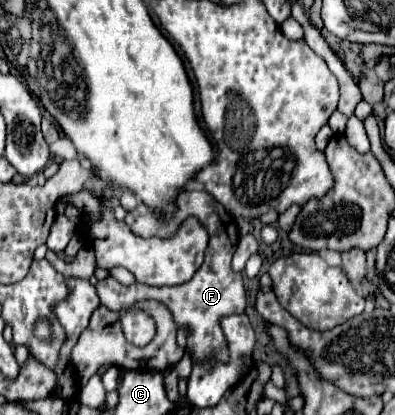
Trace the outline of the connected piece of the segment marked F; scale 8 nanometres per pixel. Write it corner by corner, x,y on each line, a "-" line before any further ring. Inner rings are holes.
183,191
177,199
177,215
171,223
161,225
155,223
155,217
151,215
151,211
145,205
139,205
133,213
129,213
125,217
125,223
129,225
129,229
143,237
171,237
177,233
181,221
195,217
201,221
201,225
205,225
207,233
209,233
209,247
205,251
205,261
201,265
201,269
195,273
195,277
183,285
175,285
171,287
151,287
147,285
121,285
115,279
103,279
97,283
97,295
101,299
101,303
113,311
121,311
121,325
123,332
129,343
137,345
137,347
145,347
147,343
151,343
156,335
156,324
153,318
141,311
127,311
135,299
157,299
163,301
175,315
175,321
179,327
191,327
191,335
187,339
186,348
189,349
193,363
197,363
197,359
205,359
205,355
209,355
209,351
217,353
219,359
225,359
225,341
223,341
223,331
219,327
219,319
231,313
245,313
245,287
243,287
243,277
241,273
235,273
231,269
231,257
235,253
237,247
237,227
235,227
235,219
233,215
229,215
225,211
225,207
221,207
221,203
217,203
207,191

